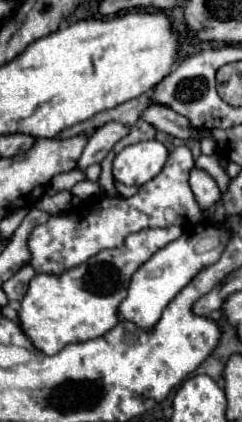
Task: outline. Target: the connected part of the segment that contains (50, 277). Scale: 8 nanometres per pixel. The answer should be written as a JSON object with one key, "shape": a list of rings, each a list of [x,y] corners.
{"shape":[[[180,226],[146,228],[128,234],[120,248],[106,248],[84,264],[62,274],[36,274],[18,308],[18,324],[42,354],[56,354],[66,344],[100,338],[118,322],[118,306],[124,300],[132,274],[166,244],[180,238]]]}

